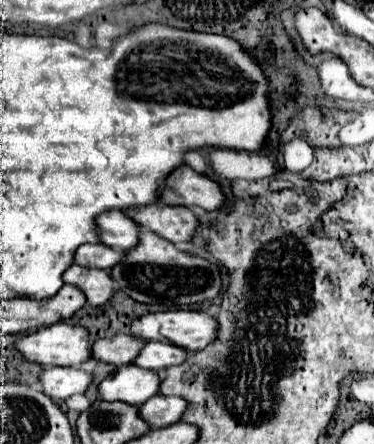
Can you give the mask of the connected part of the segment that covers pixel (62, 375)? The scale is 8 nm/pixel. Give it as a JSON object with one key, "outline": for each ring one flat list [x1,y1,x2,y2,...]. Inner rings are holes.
{"outline":[[45,367,39,377,45,395,51,399,69,399,75,393,85,393,93,383,93,373,73,367]]}

